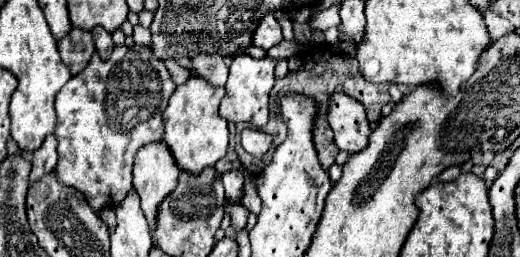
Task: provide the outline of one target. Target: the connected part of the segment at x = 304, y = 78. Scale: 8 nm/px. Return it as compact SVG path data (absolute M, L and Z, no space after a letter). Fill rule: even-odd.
M320 46L318 48L318 54L316 52L308 52L302 56L302 66L296 70L296 72L288 72L284 78L278 78L272 92L270 92L270 124L266 128L274 128L274 120L278 118L278 100L282 94L286 92L300 92L300 94L306 94L306 96L312 96L316 98L316 102L320 104L320 112L318 112L318 120L316 120L316 128L328 128L328 152L318 152L320 156L320 162L322 166L328 170L330 164L334 164L334 158L336 158L336 144L334 144L334 134L330 130L330 124L326 120L326 114L328 114L328 106L330 106L330 100L332 100L332 94L336 88L342 88L348 96L360 100L366 108L366 114L368 114L368 120L370 122L376 122L380 116L382 116L382 108L384 104L390 102L390 94L388 94L388 84L370 84L364 80L364 76L360 76L360 70L358 70L358 64L356 64L356 58L350 56L350 58L344 58L342 54L334 54L328 46ZM320 54L320 66L316 62L316 56Z

